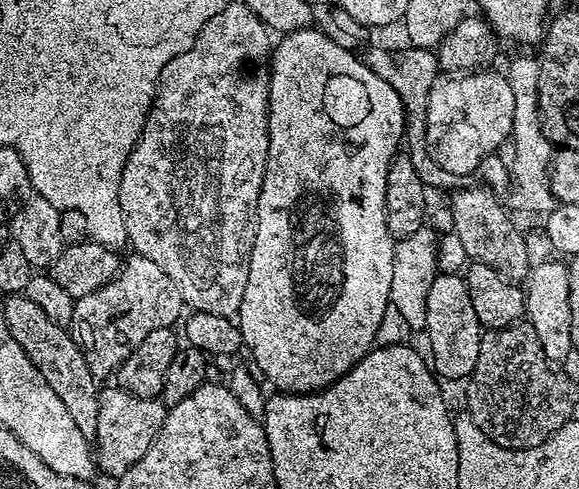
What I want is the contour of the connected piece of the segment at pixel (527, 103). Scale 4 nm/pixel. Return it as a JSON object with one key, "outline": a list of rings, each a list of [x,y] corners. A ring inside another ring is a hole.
{"outline":[[[535,55],[518,56],[512,59],[508,68],[505,67],[505,76],[512,87],[513,99],[516,103],[516,112],[513,114],[513,132],[511,143],[514,142],[514,156],[510,158],[510,180],[514,182],[509,196],[506,196],[507,205],[526,212],[545,213],[550,206],[549,187],[538,186],[538,174],[542,175],[549,167],[550,159],[554,154],[554,144],[546,137],[542,130],[539,104],[539,64]]]}

